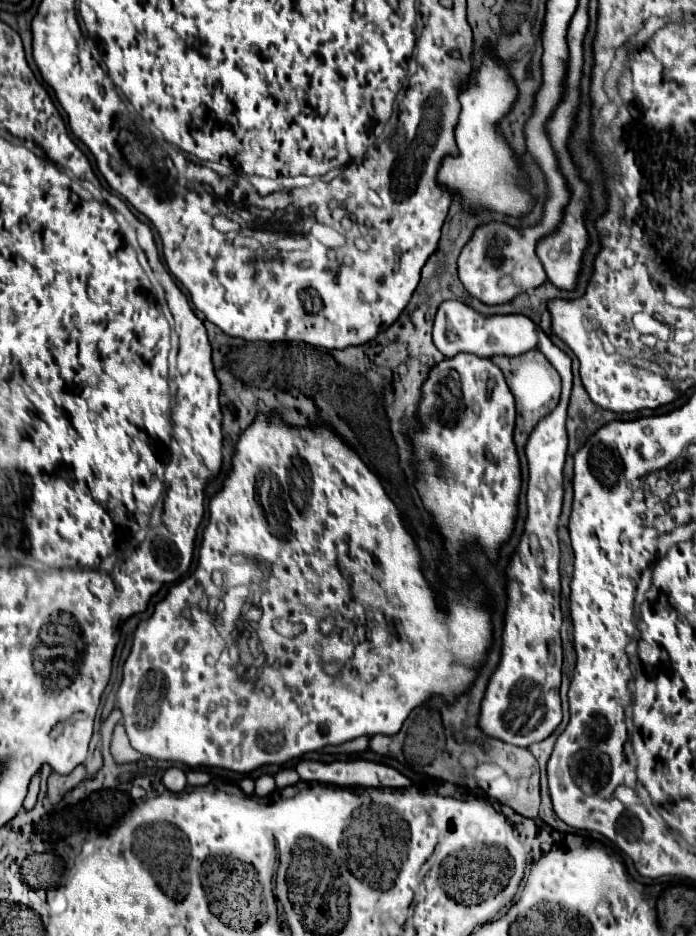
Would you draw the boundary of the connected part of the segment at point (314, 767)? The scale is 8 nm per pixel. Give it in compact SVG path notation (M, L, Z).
M303 760L295 766L301 780L333 786L363 788L407 788L413 782L387 764L369 760L335 760L331 764Z

